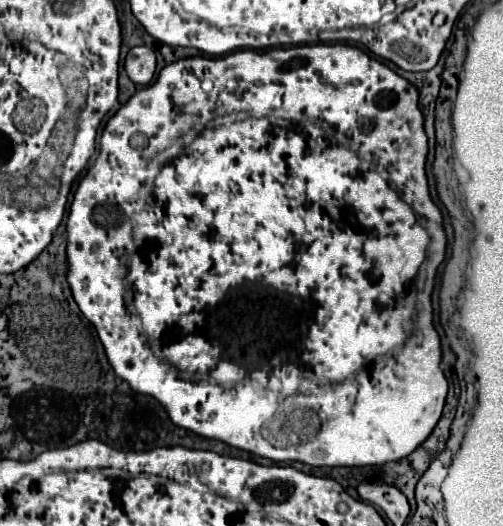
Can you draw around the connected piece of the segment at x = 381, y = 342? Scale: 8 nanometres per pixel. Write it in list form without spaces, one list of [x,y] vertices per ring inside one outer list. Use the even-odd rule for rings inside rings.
[[[319,42],[312,44],[312,46],[270,48],[264,52],[238,50],[238,52],[220,56],[220,58],[194,56],[194,58],[176,60],[176,62],[162,68],[162,72],[158,74],[154,84],[150,84],[148,88],[136,90],[130,96],[130,100],[126,104],[122,104],[118,108],[118,112],[104,126],[104,132],[100,138],[98,158],[88,168],[86,176],[80,180],[80,184],[74,192],[74,202],[70,206],[70,214],[68,214],[68,222],[66,222],[66,232],[68,232],[66,282],[72,290],[72,296],[78,304],[78,308],[94,324],[94,328],[96,328],[96,332],[104,344],[106,358],[108,358],[110,366],[114,368],[116,376],[126,380],[134,392],[156,398],[162,404],[162,408],[166,410],[168,418],[176,426],[186,428],[186,430],[194,432],[198,436],[204,436],[204,438],[220,440],[228,446],[238,448],[238,450],[246,450],[250,454],[256,454],[256,456],[262,456],[262,458],[268,458],[274,462],[296,460],[296,462],[304,462],[310,466],[376,466],[376,464],[384,464],[384,462],[392,462],[392,460],[402,460],[402,458],[410,456],[420,444],[424,444],[424,440],[432,434],[432,430],[436,428],[436,424],[440,420],[446,392],[448,392],[448,382],[440,370],[442,344],[440,344],[440,336],[438,336],[434,322],[432,322],[432,302],[430,302],[430,306],[420,306],[417,314],[418,320],[415,320],[412,329],[412,316],[416,312],[416,296],[408,292],[412,278],[416,276],[420,264],[426,260],[426,252],[428,252],[428,260],[426,260],[427,280],[425,280],[425,289],[423,290],[434,287],[438,266],[441,265],[446,256],[446,232],[444,232],[444,228],[440,228],[442,226],[442,212],[432,202],[428,186],[426,186],[428,184],[426,156],[428,156],[428,138],[424,134],[424,116],[418,108],[416,86],[410,84],[408,80],[404,80],[402,76],[398,76],[386,64],[368,56],[364,50],[360,50],[355,45],[343,42],[335,42],[334,44]],[[204,80],[212,82],[210,92],[202,90]],[[256,106],[265,108],[265,113],[271,109],[284,108],[285,111],[294,110],[295,112],[298,110],[302,114],[306,114],[308,118],[322,118],[324,122],[332,124],[338,130],[338,138],[336,138],[336,134],[328,134],[322,128],[322,120],[318,120],[318,122],[310,122],[310,120],[292,122],[292,120],[282,120],[282,118],[270,120],[266,116],[246,118],[246,120],[236,120],[230,126],[216,124],[212,128],[202,130],[200,136],[196,136],[196,138],[193,135],[190,137],[180,136],[148,163],[148,160],[156,152],[160,152],[168,142],[172,142],[178,136],[180,126],[184,130],[188,130],[190,124],[198,122],[198,116],[201,116],[202,122],[210,122],[217,116],[224,116],[230,112],[250,112]],[[134,134],[146,136],[148,146],[142,150],[132,148],[130,140]],[[175,158],[176,160],[172,162],[172,168],[174,168],[172,172],[160,172],[168,162]],[[142,191],[143,194],[145,192],[148,194],[148,198],[140,206],[138,198],[142,196]],[[416,214],[424,216],[428,220],[428,224],[432,224],[430,226],[432,244],[430,244],[428,228],[422,226],[422,222],[418,220]],[[112,260],[128,260],[128,262],[122,268],[116,268],[116,266],[112,268]],[[392,352],[394,352],[392,360],[388,360],[388,362],[380,364],[380,368],[372,370],[372,366],[376,362],[386,360],[386,356]],[[342,382],[344,382],[344,390],[318,390],[320,386],[334,386],[334,384],[342,384]]]

